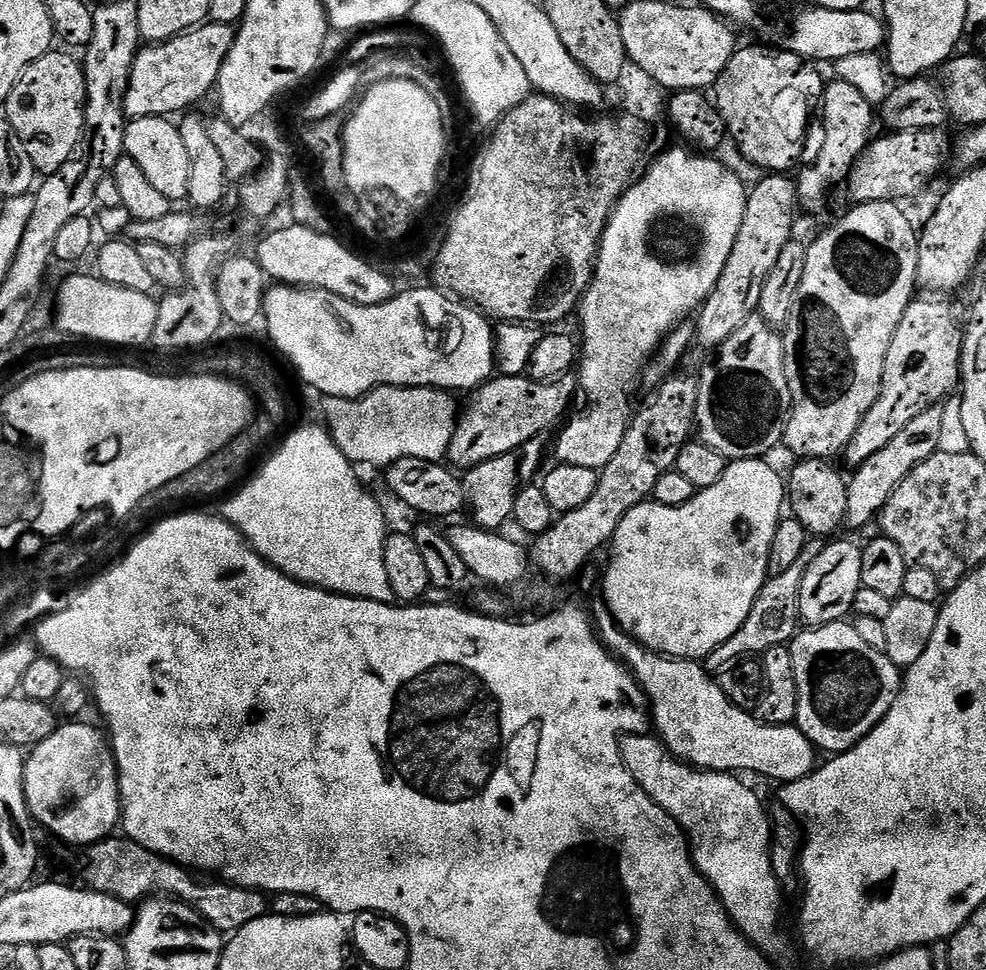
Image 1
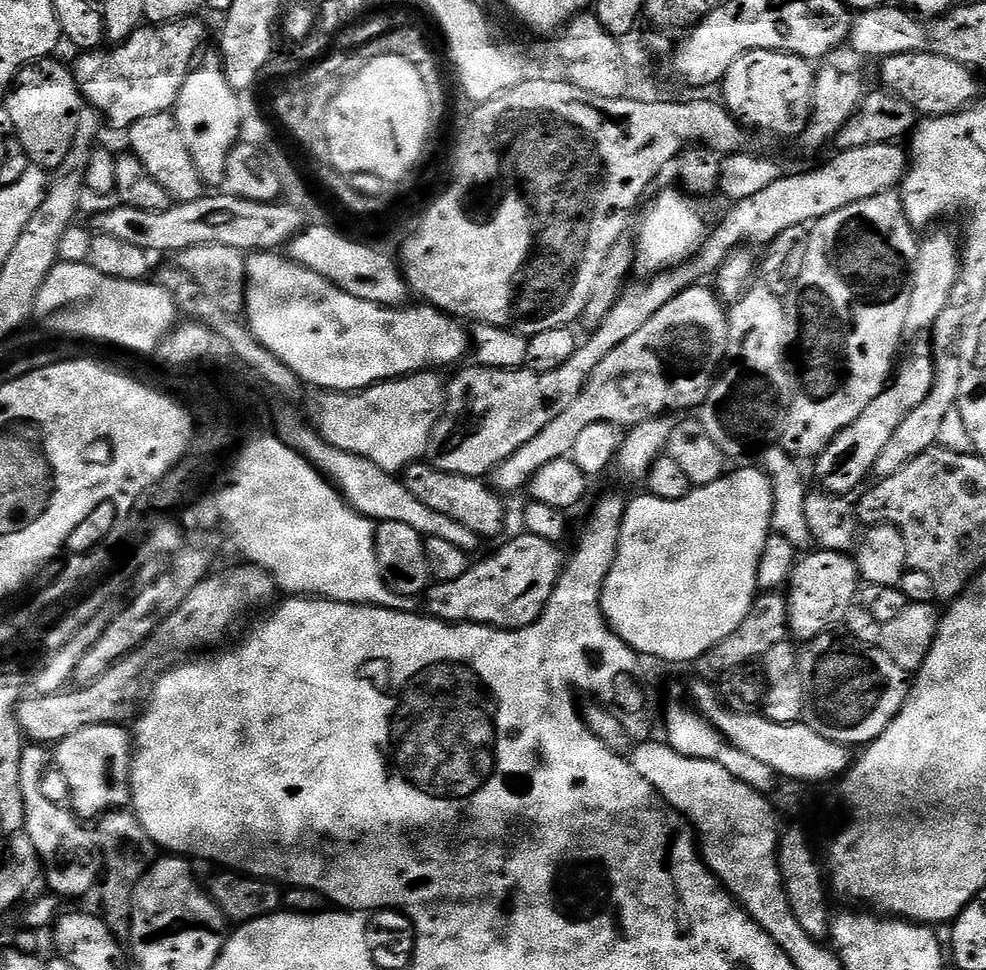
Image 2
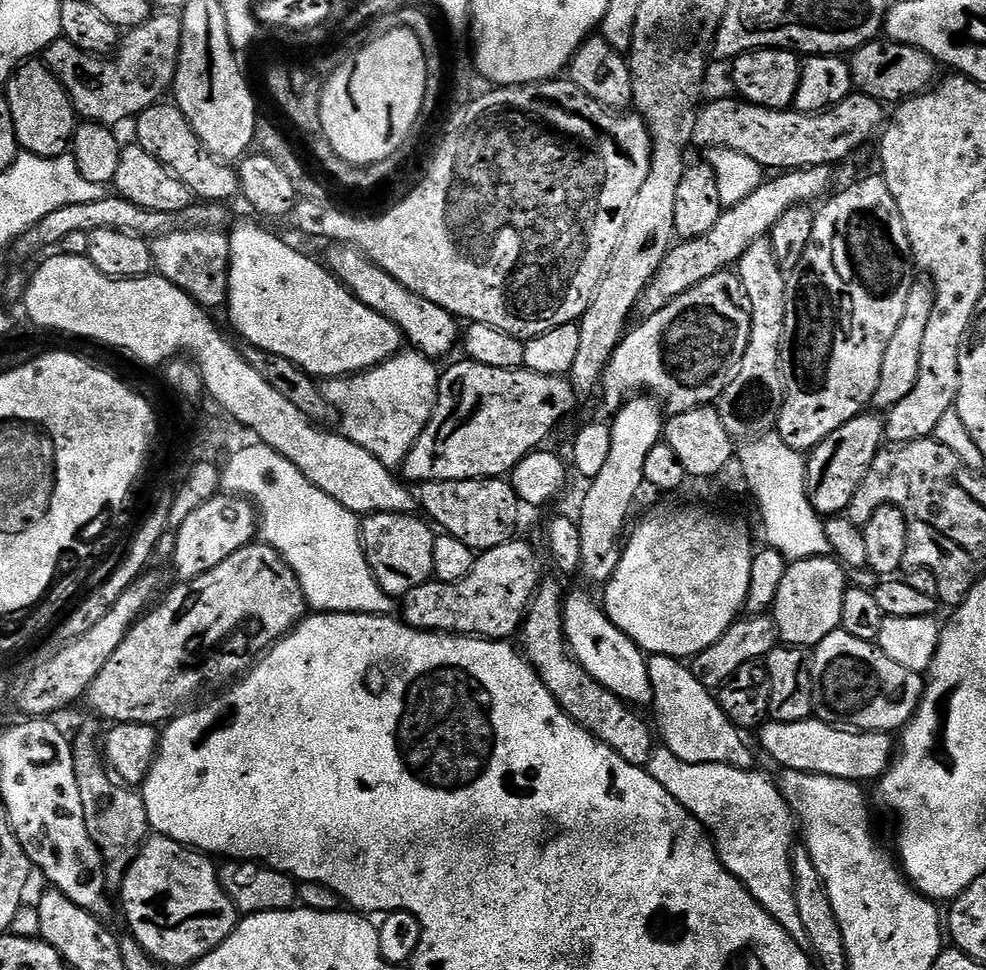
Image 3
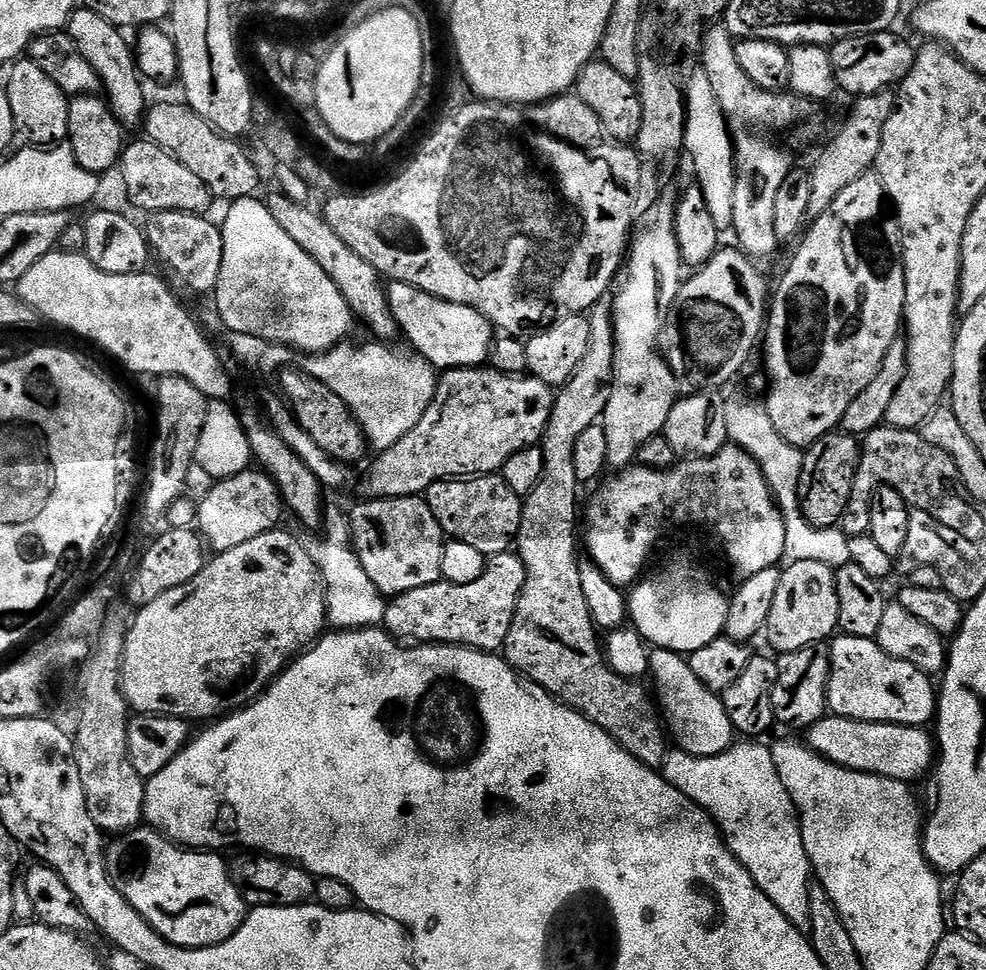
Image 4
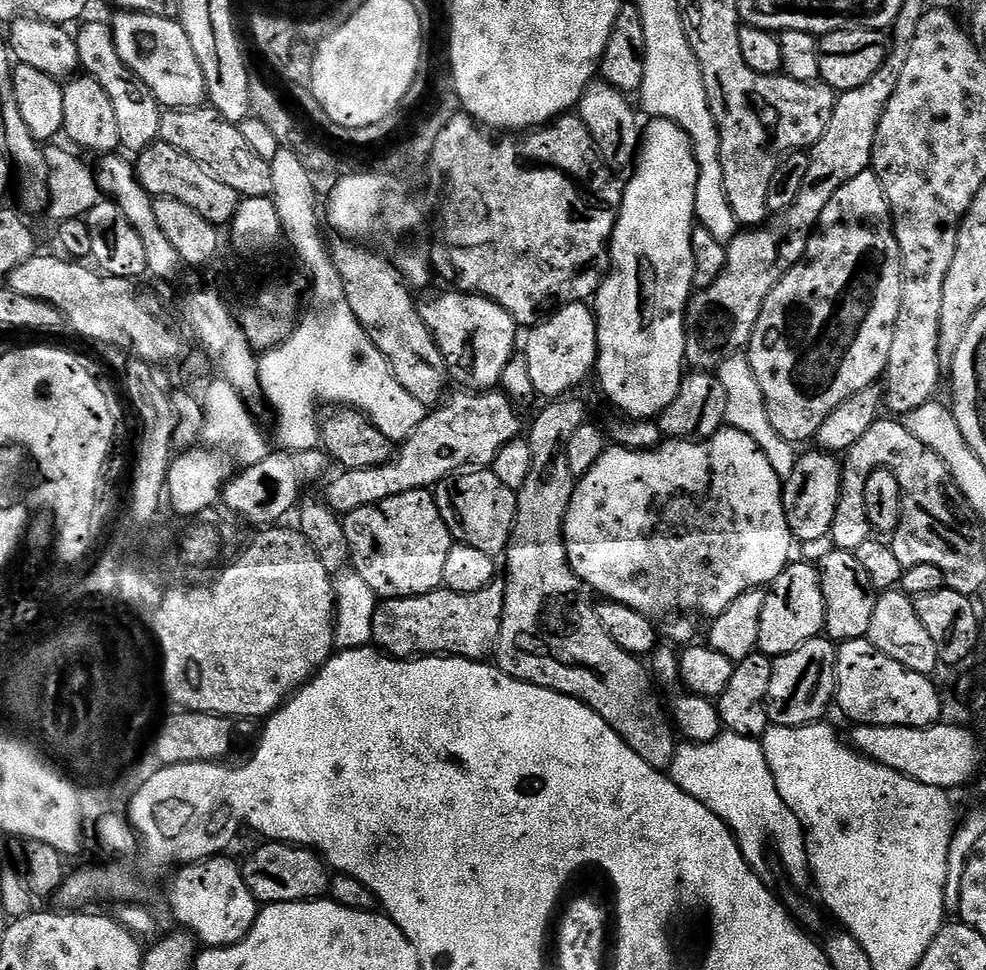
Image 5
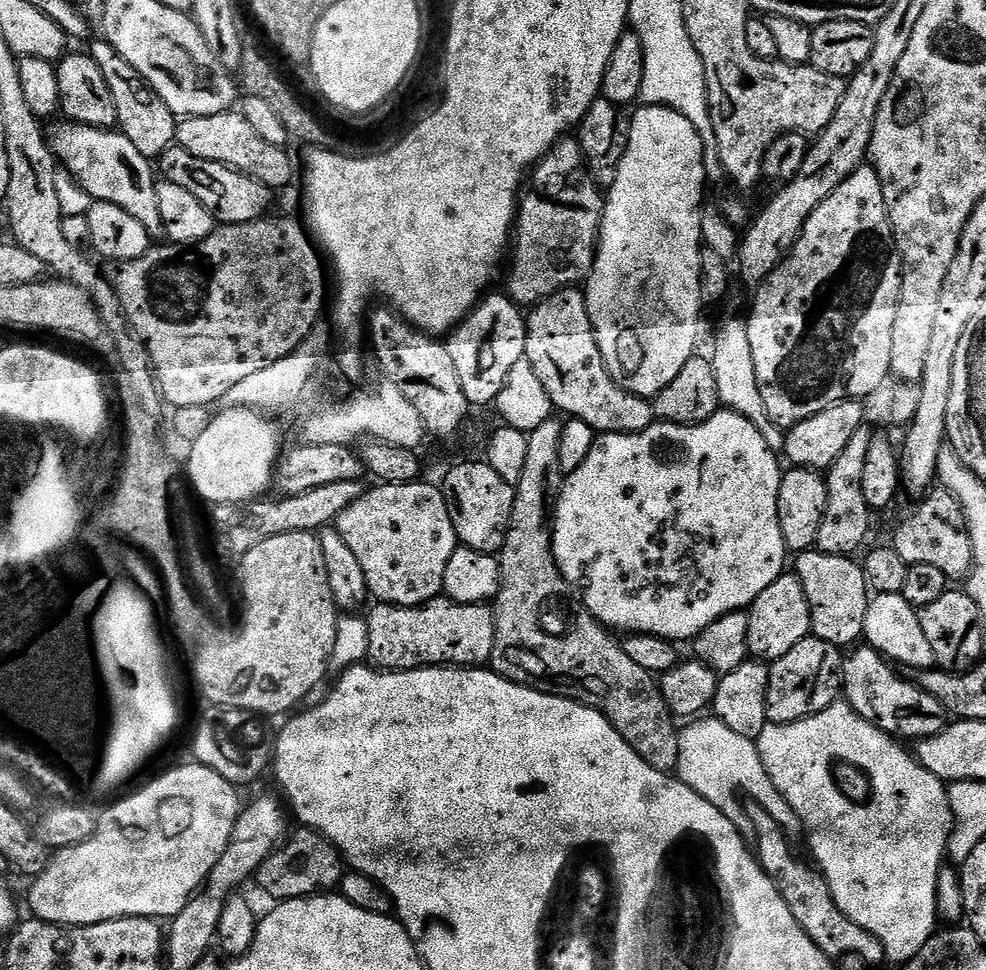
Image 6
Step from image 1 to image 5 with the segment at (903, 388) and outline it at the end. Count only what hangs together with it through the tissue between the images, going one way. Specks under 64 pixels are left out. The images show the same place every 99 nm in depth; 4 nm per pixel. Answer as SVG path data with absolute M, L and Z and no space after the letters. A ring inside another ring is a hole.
M815 450L797 455L794 471L783 477L784 513L793 541L801 545L831 537L838 498L842 494L842 464L835 455Z

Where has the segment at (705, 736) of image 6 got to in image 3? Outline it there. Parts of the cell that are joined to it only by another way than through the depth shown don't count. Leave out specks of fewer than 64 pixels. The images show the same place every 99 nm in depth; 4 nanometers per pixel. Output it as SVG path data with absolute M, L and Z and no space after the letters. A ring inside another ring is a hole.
M663 746L653 751L646 770L659 784L666 786L670 794L674 794L676 801L693 818L708 829L715 843L716 853L720 855L720 861L726 866L726 870L730 870L734 878L744 883L746 890L750 890L750 894L766 910L766 914L774 917L788 931L790 938L807 941L805 923L801 921L795 901L795 880L792 873L792 856L798 840L798 821L792 807L780 793L779 783L774 782L773 777L771 780L766 773L751 768L738 769L731 764L723 763L690 765L688 762L680 761L671 750Z

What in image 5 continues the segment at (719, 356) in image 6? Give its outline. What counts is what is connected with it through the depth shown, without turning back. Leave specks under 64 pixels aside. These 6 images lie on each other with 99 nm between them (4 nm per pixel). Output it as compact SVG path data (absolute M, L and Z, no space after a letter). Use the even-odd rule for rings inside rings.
M737 354L731 356L726 362L722 362L718 369L718 375L722 382L722 390L726 390L726 424L734 430L742 430L742 434L750 434L754 442L770 458L770 466L780 477L789 476L796 465L797 449L774 426L770 426L770 414L766 406L766 398L762 394L762 386L758 386L758 378L754 378L754 370L750 366L747 355Z

